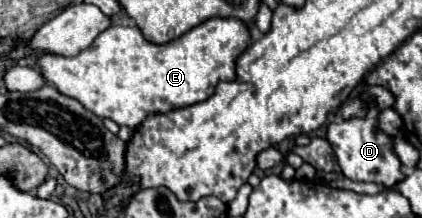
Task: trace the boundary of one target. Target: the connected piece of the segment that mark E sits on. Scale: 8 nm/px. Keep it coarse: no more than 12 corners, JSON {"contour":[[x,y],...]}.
{"contour":[[208,19],[166,45],[112,25],[42,53],[44,79],[136,129],[236,77],[248,27]]}

